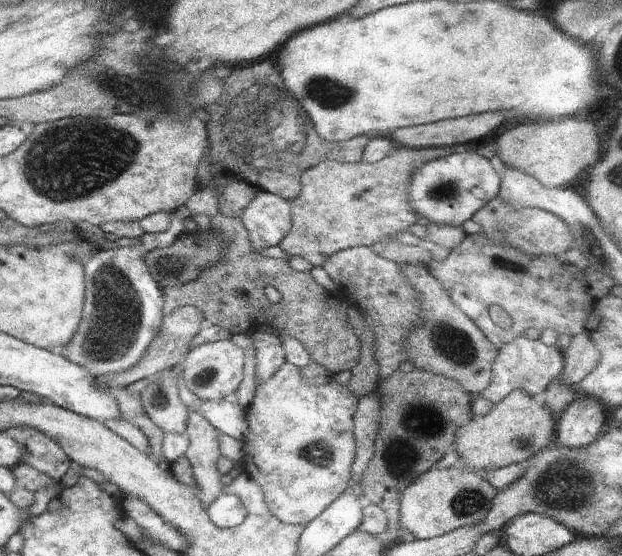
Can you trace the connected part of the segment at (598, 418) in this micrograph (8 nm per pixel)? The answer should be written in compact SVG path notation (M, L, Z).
M577 392L576 398L563 410L561 419L557 421L557 437L561 443L568 448L577 448L595 441L601 433L605 415L599 399Z

